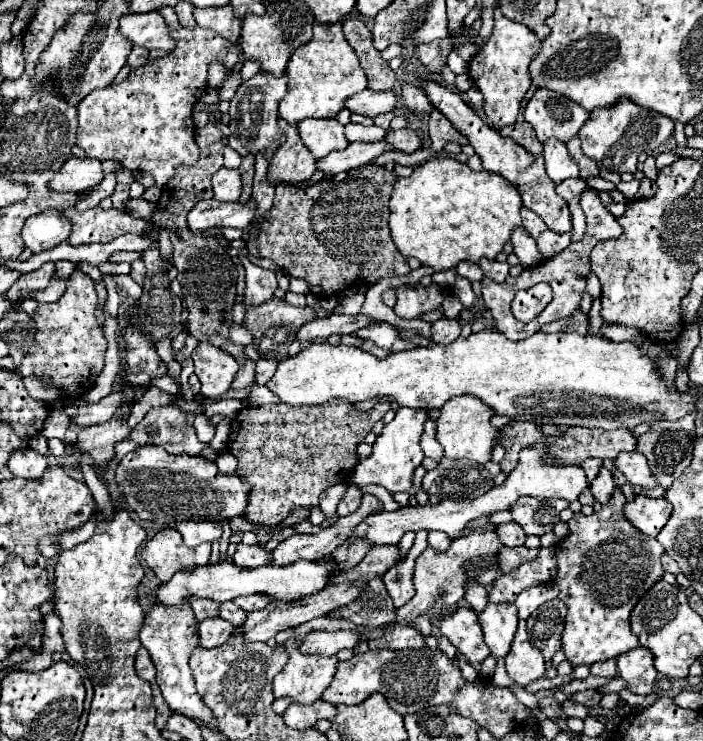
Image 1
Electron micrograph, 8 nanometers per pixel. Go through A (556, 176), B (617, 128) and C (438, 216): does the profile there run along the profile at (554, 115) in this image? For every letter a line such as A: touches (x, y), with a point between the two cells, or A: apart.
A: touches (555, 138)
B: touches (583, 124)
C: apart

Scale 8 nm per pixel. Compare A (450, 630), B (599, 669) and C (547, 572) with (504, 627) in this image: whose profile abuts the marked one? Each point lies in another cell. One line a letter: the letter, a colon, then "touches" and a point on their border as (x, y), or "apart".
A: touches (483, 635)
B: apart
C: touches (501, 603)

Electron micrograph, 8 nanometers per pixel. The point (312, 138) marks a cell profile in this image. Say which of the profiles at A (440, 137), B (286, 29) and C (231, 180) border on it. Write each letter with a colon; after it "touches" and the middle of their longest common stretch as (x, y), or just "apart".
A: apart
B: apart
C: apart

